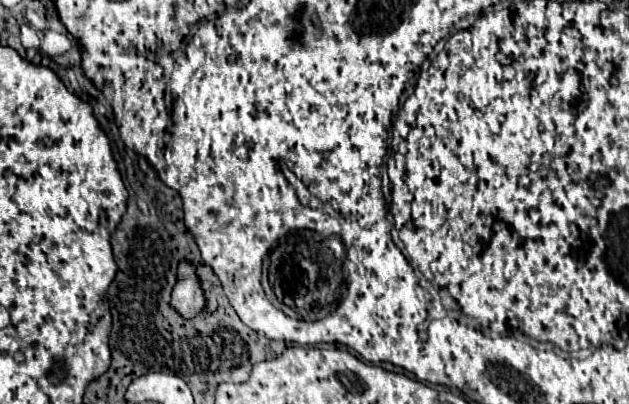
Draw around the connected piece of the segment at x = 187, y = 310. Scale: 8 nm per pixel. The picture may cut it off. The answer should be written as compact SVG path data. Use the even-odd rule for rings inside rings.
M187 262L179 264L179 284L173 288L171 304L185 318L195 316L205 306L205 298L199 288L199 280L195 276L195 270Z

